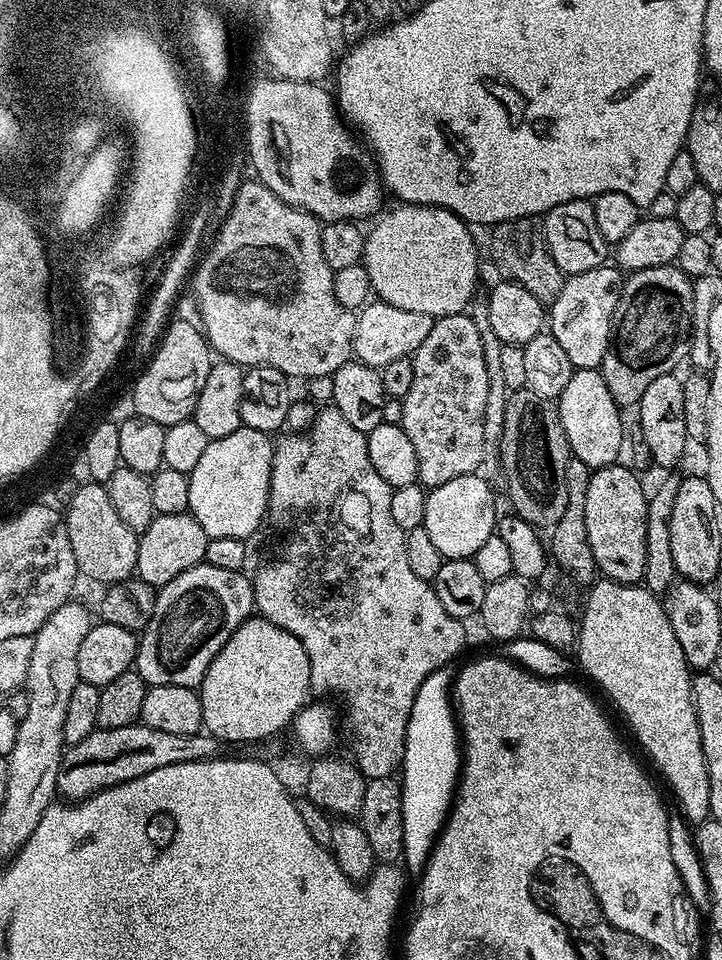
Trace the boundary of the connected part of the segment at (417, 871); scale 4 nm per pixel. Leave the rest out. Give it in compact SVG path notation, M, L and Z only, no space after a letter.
M448 665L427 676L415 695L410 722L407 723L402 769L402 864L407 875L413 878L424 875L432 847L436 845L454 803L454 793L462 771L462 740L458 735L458 722L452 703L455 673L455 667Z

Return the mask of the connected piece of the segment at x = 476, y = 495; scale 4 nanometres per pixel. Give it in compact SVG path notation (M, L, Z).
M473 474L462 478L450 478L450 482L442 482L442 486L428 492L422 526L426 534L430 534L434 546L438 546L438 550L447 559L471 558L478 546L482 546L486 538L494 535L498 511L496 512L496 500L492 497L492 488L487 482L489 483L483 475Z

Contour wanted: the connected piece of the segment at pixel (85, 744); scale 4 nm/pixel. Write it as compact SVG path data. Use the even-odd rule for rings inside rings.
M142 723L122 727L97 727L82 741L71 745L61 756L57 793L67 801L79 802L96 795L101 789L122 784L148 774L163 766L184 761L221 759L228 750L227 741L219 740L209 732L194 735L164 733Z

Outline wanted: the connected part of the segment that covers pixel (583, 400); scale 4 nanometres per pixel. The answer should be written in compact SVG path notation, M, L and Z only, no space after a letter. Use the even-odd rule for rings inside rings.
M600 368L575 369L566 390L562 390L558 407L568 447L575 459L592 470L616 463L618 445L622 443L621 405L610 394L610 386L606 386L606 378Z

